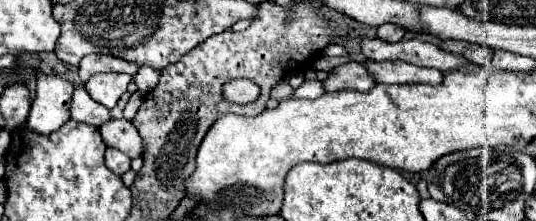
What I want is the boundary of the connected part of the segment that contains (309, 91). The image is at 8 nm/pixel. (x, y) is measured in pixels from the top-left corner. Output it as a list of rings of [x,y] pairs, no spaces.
[[[305,80],[297,90],[293,90],[295,98],[317,98],[321,94],[323,94],[323,86],[319,80],[313,80],[313,82]]]

